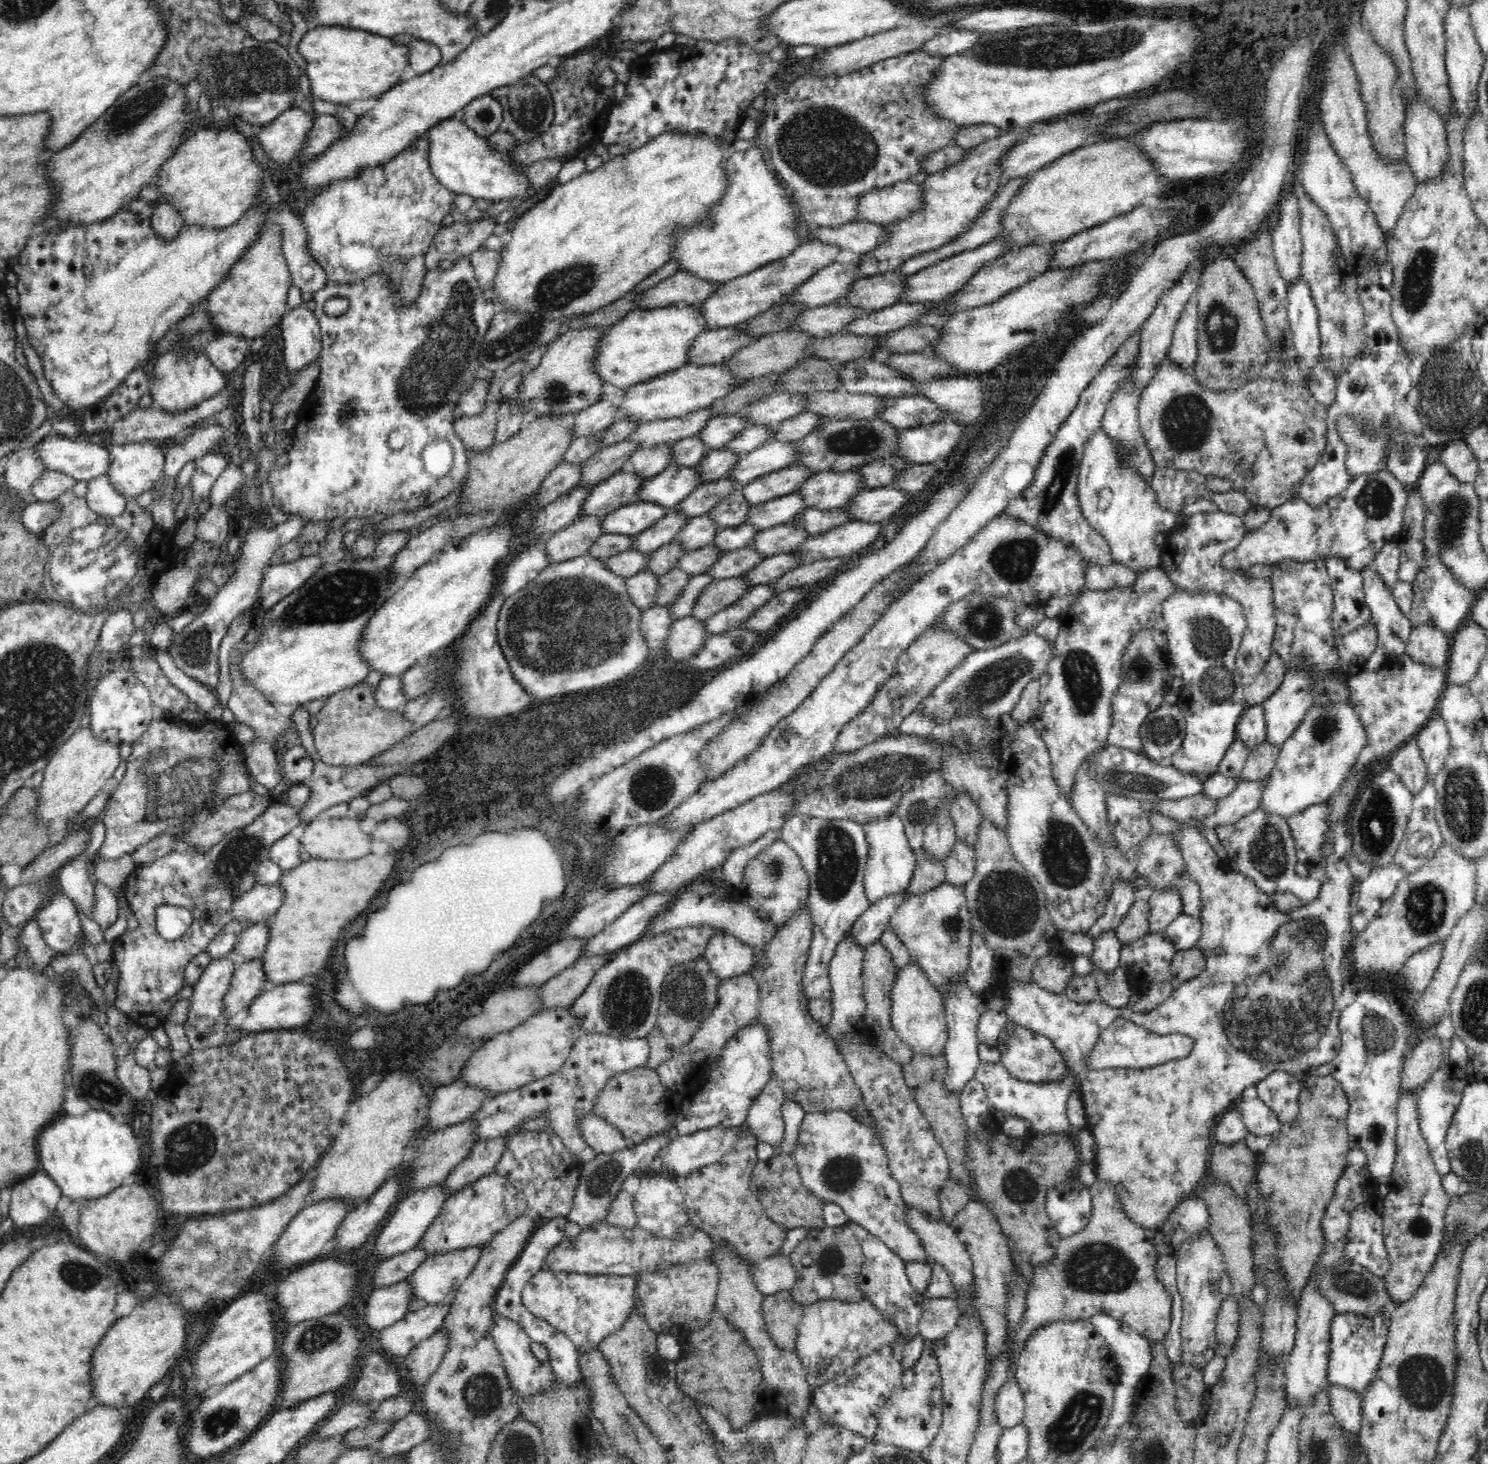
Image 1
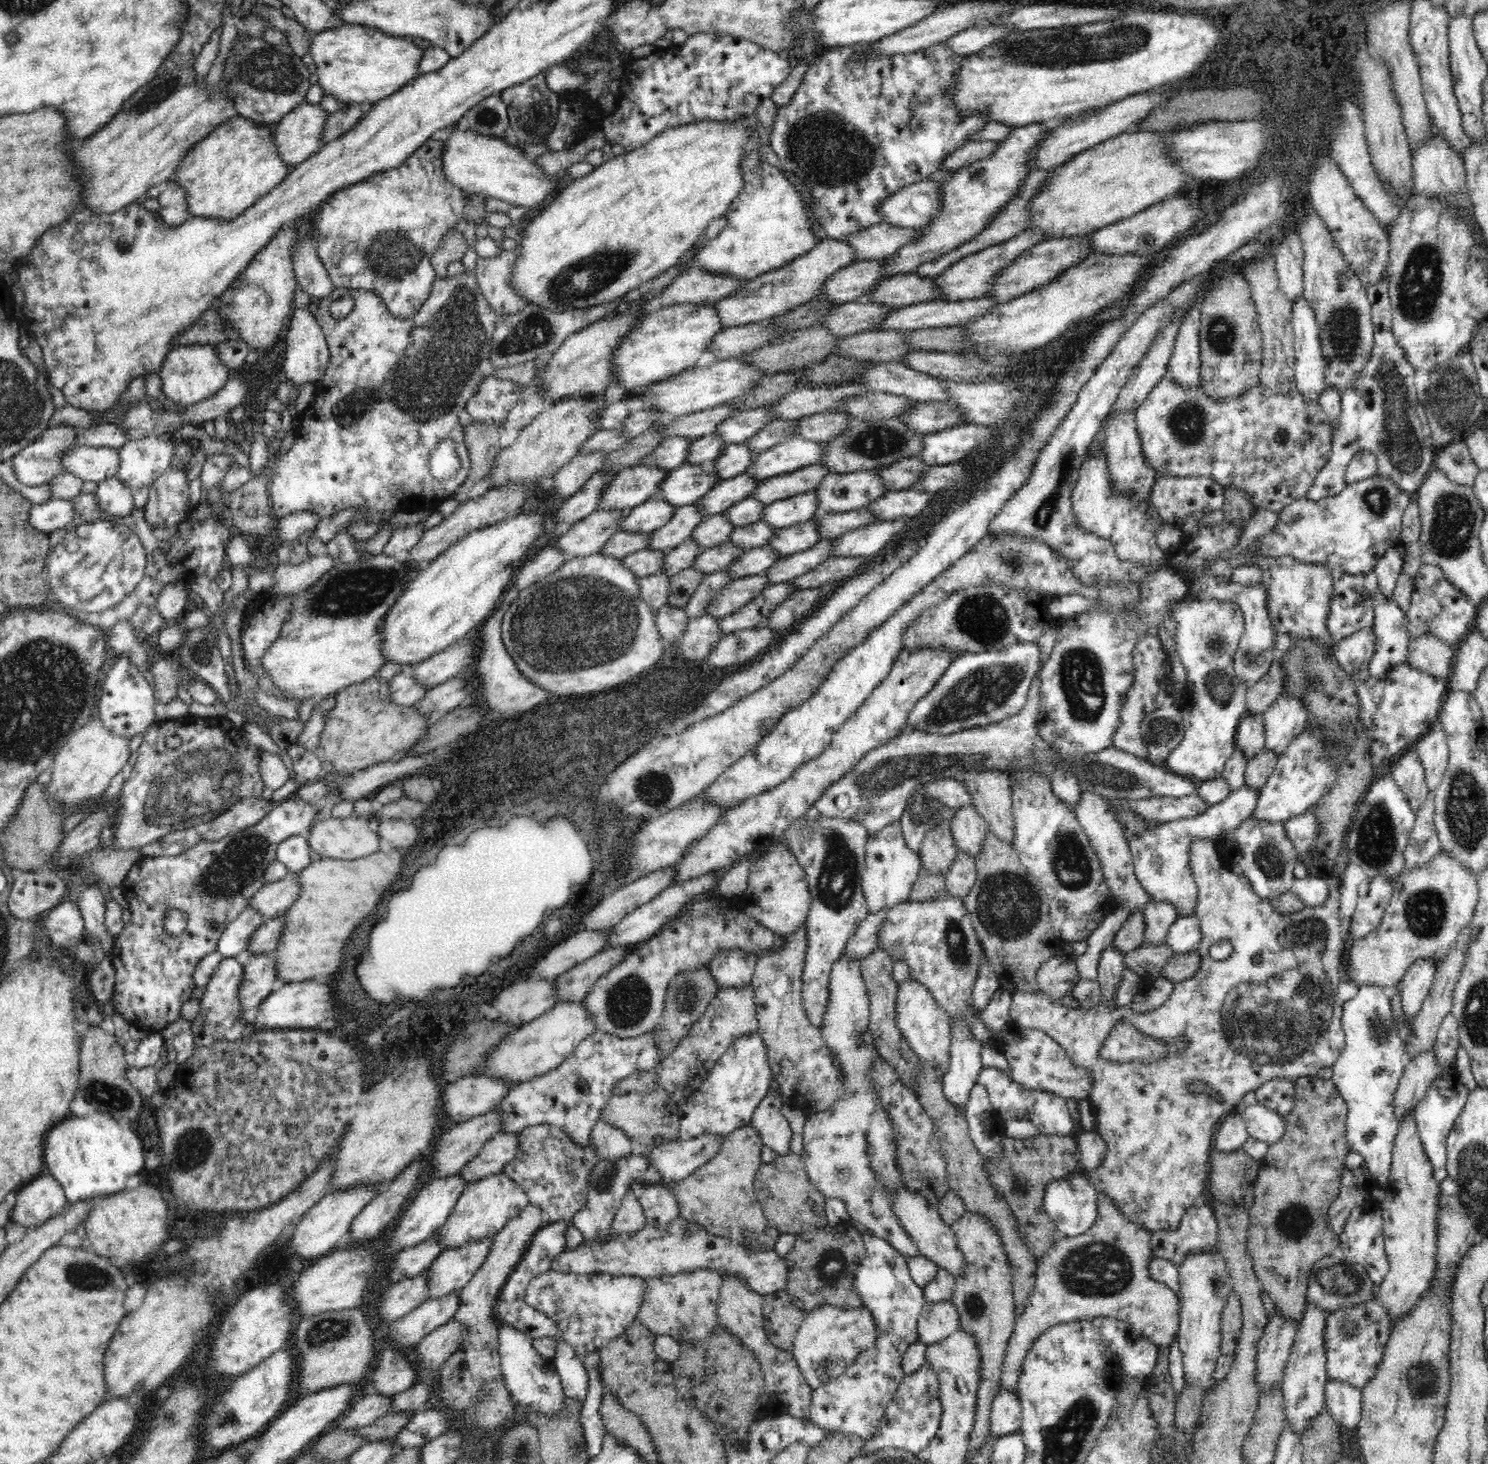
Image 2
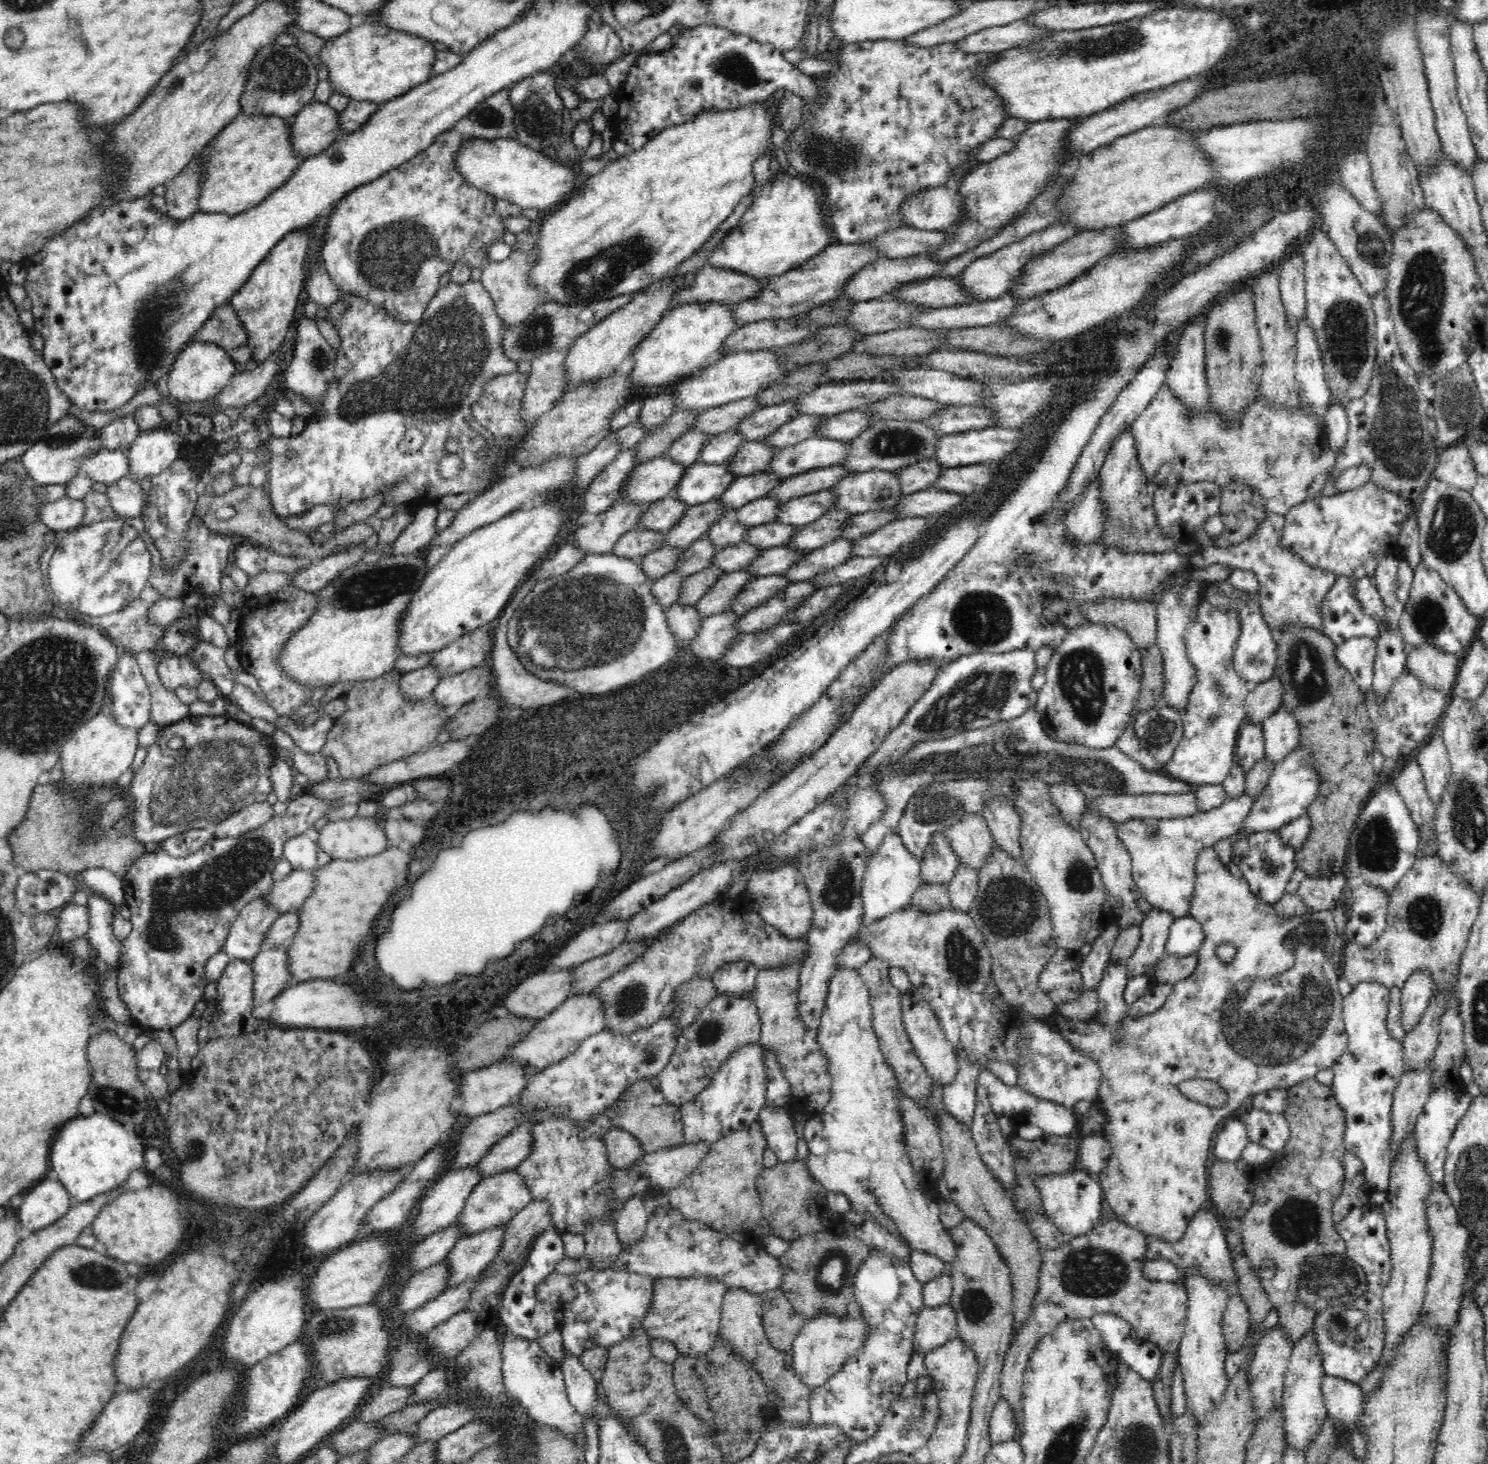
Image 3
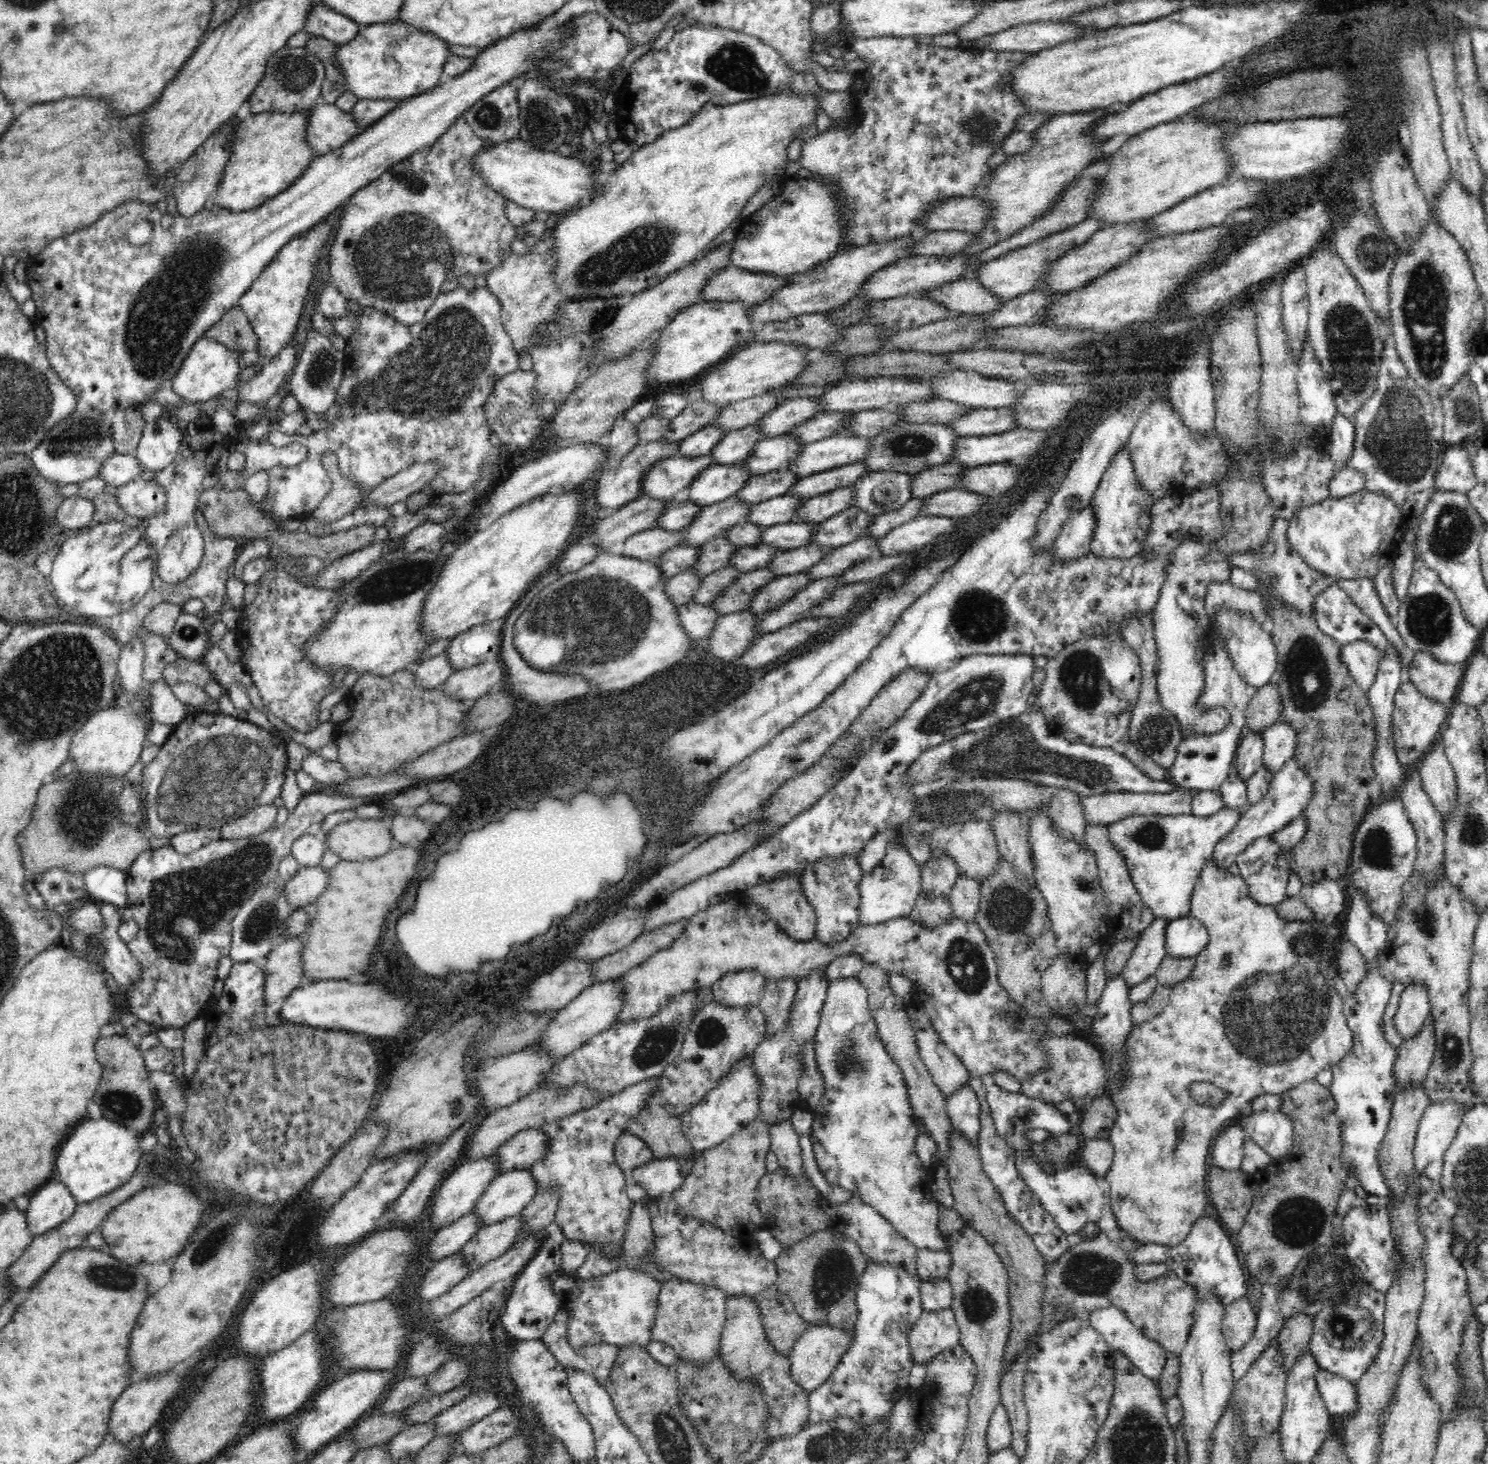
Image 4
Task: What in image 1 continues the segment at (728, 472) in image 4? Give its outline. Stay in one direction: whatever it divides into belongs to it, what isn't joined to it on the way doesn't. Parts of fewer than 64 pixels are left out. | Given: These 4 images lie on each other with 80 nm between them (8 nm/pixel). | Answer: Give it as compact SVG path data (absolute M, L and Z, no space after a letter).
M668 465L662 472L648 477L640 486L638 501L658 504L672 510L698 486L702 486L702 481L695 467Z

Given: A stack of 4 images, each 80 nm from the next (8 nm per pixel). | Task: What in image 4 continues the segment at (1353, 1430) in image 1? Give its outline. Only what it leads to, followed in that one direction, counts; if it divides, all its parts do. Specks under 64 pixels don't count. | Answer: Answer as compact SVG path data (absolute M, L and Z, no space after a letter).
M1319 1368L1316 1374L1316 1386L1332 1416L1343 1416L1345 1419L1358 1408L1358 1391L1356 1385L1343 1376L1332 1374Z

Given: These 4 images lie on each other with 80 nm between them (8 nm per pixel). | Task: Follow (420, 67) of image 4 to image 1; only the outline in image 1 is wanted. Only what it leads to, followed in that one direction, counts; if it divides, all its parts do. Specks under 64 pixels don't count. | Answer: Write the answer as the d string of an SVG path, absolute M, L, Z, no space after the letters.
M342 26L311 27L302 41L297 44L297 51L308 63L305 72L310 79L311 95L314 99L345 104L353 100L363 101L368 98L382 96L395 83L402 82L400 77L407 66L410 66L410 54L407 46L395 44L390 37L374 35L370 32L355 30Z

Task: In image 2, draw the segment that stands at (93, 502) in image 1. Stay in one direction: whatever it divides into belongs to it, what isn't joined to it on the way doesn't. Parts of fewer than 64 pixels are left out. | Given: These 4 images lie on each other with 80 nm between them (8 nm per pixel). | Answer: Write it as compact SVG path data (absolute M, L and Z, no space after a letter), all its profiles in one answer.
M117 477L100 481L93 494L98 500L100 510L108 515L128 516L136 508L133 498L135 492L122 485Z

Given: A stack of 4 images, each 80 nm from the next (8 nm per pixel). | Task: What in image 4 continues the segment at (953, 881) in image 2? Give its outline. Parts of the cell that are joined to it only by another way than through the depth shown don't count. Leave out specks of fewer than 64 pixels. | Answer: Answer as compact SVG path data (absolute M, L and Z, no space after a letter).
M959 874L948 899L952 903L953 915L966 921L976 921L975 916L981 899L981 883L974 877Z

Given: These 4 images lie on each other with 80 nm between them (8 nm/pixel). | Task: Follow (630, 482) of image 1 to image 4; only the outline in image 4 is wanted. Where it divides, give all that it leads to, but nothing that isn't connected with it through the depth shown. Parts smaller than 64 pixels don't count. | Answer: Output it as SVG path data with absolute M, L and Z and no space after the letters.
M678 454L655 462L642 480L643 496L654 500L673 499L677 492L688 488L698 473L715 463L710 455L686 458Z

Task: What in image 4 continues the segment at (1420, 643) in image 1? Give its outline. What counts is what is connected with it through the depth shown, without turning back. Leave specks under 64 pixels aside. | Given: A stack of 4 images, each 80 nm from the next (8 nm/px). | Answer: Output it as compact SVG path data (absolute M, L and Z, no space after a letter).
M1417 650L1414 656L1409 668L1409 680L1422 694L1451 710L1457 702L1464 666L1440 661L1430 652Z

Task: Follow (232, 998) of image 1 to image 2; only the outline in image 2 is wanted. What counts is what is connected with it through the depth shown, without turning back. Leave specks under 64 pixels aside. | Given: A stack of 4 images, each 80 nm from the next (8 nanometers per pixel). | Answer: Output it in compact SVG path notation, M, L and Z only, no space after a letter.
M271 954L250 955L248 964L244 964L244 976L240 986L240 1018L250 1024L258 1014L258 1006L272 994L278 986L276 959Z

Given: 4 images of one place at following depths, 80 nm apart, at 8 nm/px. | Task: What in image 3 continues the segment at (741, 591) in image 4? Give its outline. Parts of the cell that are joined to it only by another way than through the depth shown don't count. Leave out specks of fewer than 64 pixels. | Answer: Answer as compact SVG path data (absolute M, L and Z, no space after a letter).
M746 570L722 573L695 604L698 615L708 617L714 614L726 613L726 609L732 604L742 587L754 577L757 576Z

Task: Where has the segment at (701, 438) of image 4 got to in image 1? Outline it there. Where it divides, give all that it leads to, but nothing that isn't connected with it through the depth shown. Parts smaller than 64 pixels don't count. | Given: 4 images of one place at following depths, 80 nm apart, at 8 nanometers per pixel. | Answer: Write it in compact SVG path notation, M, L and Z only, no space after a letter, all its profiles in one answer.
M675 442L658 444L652 448L636 449L630 453L628 462L622 470L630 471L638 477L652 477L671 464L671 448Z

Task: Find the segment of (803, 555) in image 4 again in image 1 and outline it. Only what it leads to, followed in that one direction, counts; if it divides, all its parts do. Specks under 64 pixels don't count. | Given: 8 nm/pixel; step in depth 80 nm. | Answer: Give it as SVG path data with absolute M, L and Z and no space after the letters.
M752 546L724 551L718 561L705 573L718 579L740 577L747 570L754 568L756 564L760 564L764 558L766 558L766 555L756 552L756 549L752 549Z

